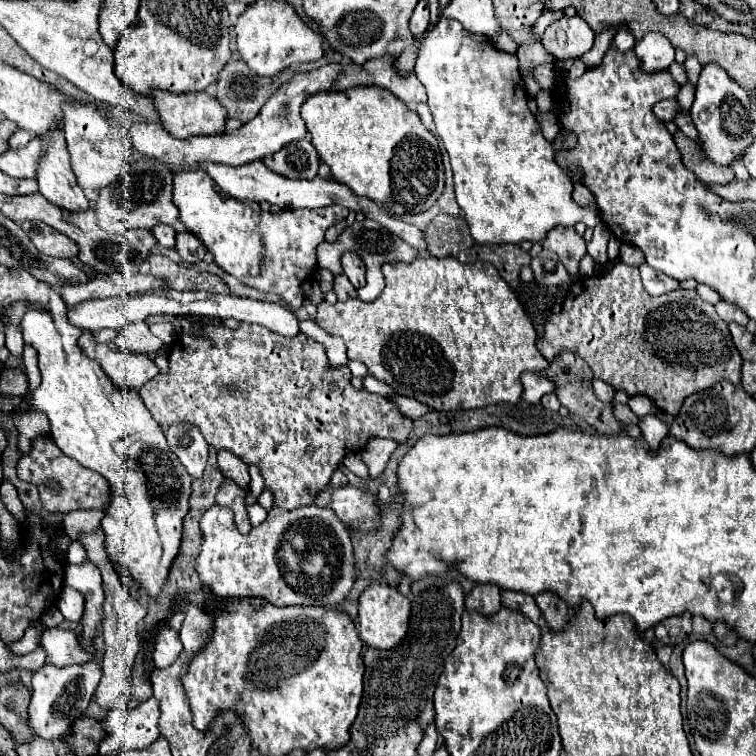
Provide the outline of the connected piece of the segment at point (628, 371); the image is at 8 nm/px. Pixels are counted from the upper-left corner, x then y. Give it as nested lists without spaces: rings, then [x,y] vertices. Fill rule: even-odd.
[[[623,262],[611,266],[611,270],[605,274],[577,278],[569,286],[561,316],[551,316],[547,320],[545,334],[537,342],[537,348],[549,362],[557,356],[557,352],[573,350],[589,364],[595,378],[613,388],[625,390],[629,396],[643,394],[653,400],[659,410],[671,416],[677,416],[683,400],[695,392],[703,392],[721,380],[727,380],[735,386],[741,382],[743,360],[731,342],[727,322],[717,316],[713,304],[703,302],[695,290],[681,288],[653,298],[647,294],[647,290],[643,290],[639,268]]]

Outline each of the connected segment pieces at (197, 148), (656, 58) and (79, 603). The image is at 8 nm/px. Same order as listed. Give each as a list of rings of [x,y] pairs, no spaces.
[[[385,56],[385,58],[375,58],[375,60],[367,62],[365,66],[349,64],[345,70],[341,70],[339,64],[327,64],[327,66],[321,66],[319,70],[293,76],[291,82],[283,84],[265,102],[265,106],[261,108],[261,114],[255,120],[243,124],[235,132],[223,132],[223,134],[217,134],[217,136],[191,136],[191,138],[179,140],[179,138],[169,136],[161,128],[159,122],[145,120],[145,122],[133,122],[131,132],[123,130],[123,126],[117,124],[117,134],[119,136],[123,136],[123,132],[129,134],[131,142],[133,142],[133,148],[139,154],[149,156],[149,158],[157,158],[157,160],[161,160],[169,166],[179,166],[179,168],[189,166],[189,168],[193,168],[193,166],[199,166],[199,164],[205,164],[205,162],[225,164],[225,166],[241,166],[241,164],[259,160],[267,154],[279,152],[285,144],[289,144],[293,140],[301,140],[307,134],[307,130],[305,130],[305,124],[303,124],[303,118],[301,118],[299,110],[301,110],[303,102],[309,98],[307,90],[313,90],[313,94],[319,92],[319,90],[331,90],[333,86],[329,82],[335,82],[335,90],[347,90],[351,86],[371,86],[373,84],[373,86],[381,86],[381,88],[391,90],[391,94],[395,94],[397,98],[401,98],[407,104],[427,102],[425,86],[417,80],[417,76],[411,74],[407,80],[401,80],[393,70],[391,56]]]
[[[645,34],[643,40],[635,42],[635,54],[643,72],[665,70],[675,62],[675,50],[663,34]]]
[[[65,586],[63,594],[61,594],[59,602],[57,602],[57,608],[65,616],[65,620],[79,624],[81,614],[83,614],[83,596],[77,590],[71,590],[71,588]]]

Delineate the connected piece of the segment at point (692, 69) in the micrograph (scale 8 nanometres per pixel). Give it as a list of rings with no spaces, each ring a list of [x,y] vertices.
[[[689,56],[685,60],[685,70],[687,70],[687,80],[695,86],[697,84],[697,78],[699,78],[699,72],[701,72],[701,64],[695,56]]]

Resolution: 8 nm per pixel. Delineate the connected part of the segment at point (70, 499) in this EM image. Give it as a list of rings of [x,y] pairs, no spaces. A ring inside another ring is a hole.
[[[49,436],[43,438],[35,438],[31,444],[31,452],[27,456],[23,456],[19,460],[17,466],[17,476],[25,482],[33,482],[39,488],[41,494],[41,502],[49,512],[73,512],[73,510],[93,510],[93,508],[105,508],[107,506],[107,480],[103,476],[99,476],[93,470],[83,468],[81,464],[77,464],[75,460],[71,460],[69,456],[65,456],[55,442]],[[53,478],[61,484],[61,492],[53,494],[51,490],[47,490],[45,482]]]

